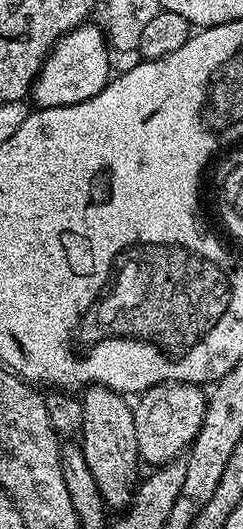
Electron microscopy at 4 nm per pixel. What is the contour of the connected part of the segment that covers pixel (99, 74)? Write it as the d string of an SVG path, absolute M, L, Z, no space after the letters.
M86 21L80 27L71 29L54 47L49 50L49 56L41 66L41 72L31 88L31 99L38 108L66 107L87 101L101 92L109 84L109 53L111 47L107 35L93 21Z

